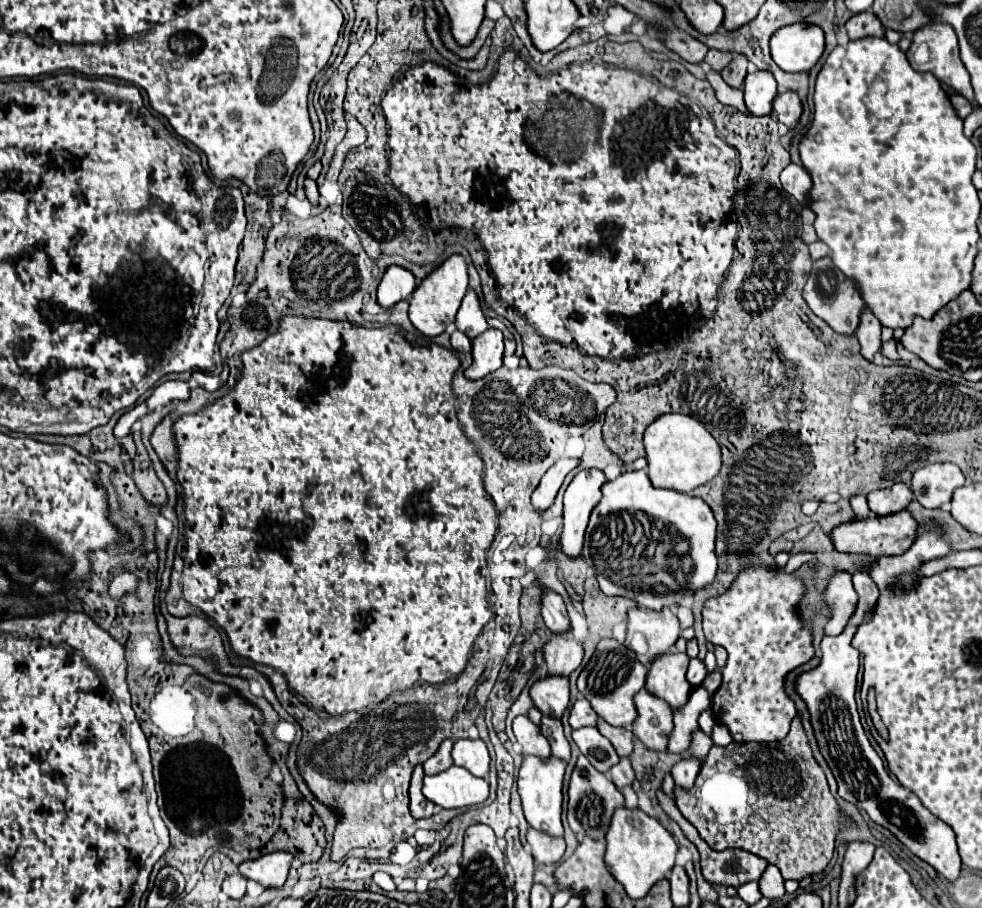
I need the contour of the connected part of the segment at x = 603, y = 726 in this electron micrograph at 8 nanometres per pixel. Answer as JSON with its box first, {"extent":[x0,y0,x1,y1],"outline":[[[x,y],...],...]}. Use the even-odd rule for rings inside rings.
{"extent":[597,718,633,756],"outline":[[[599,718],[597,730],[617,748],[619,756],[629,756],[633,752],[633,732],[627,728],[615,728]]]}

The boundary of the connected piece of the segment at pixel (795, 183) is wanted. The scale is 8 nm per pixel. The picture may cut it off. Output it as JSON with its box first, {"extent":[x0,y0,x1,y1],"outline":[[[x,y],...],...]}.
{"extent":[781,164,811,204],"outline":[[[789,164],[781,172],[781,184],[783,184],[783,190],[789,192],[797,202],[801,202],[801,204],[809,202],[807,198],[809,198],[809,190],[811,190],[811,176],[803,166]]]}

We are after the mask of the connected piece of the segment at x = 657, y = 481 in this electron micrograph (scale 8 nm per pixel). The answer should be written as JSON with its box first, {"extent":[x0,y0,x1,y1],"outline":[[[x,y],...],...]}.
{"extent":[645,414,721,494],"outline":[[[663,414],[663,416],[659,416],[645,432],[645,448],[647,448],[647,462],[649,462],[649,468],[647,468],[649,480],[653,482],[653,486],[659,486],[659,488],[669,488],[675,492],[689,494],[697,486],[715,478],[721,470],[721,448],[719,448],[719,444],[703,428],[703,424],[699,424],[699,420],[695,420],[693,416],[685,416],[685,414]]]}

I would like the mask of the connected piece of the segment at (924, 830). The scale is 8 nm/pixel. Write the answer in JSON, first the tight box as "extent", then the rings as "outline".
{"extent":[797,626,961,880],"outline":[[[847,626],[839,636],[825,636],[821,642],[821,666],[797,678],[797,692],[811,712],[811,724],[833,776],[839,784],[839,796],[857,808],[865,810],[875,824],[893,832],[915,856],[931,864],[947,880],[957,880],[961,872],[961,858],[953,830],[939,822],[921,800],[899,782],[893,782],[883,766],[883,760],[873,750],[865,730],[859,722],[855,704],[855,684],[859,670],[859,652],[851,646],[857,626]]]}

